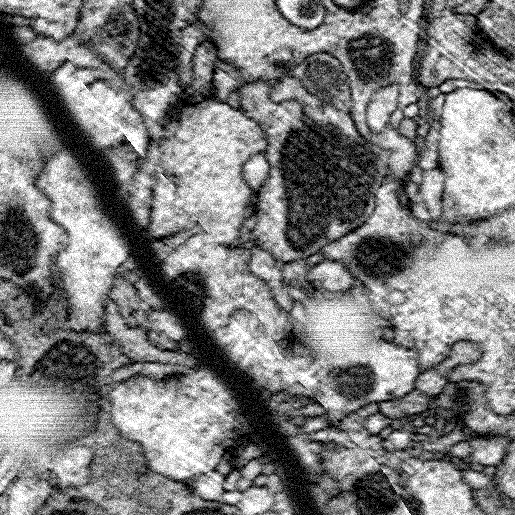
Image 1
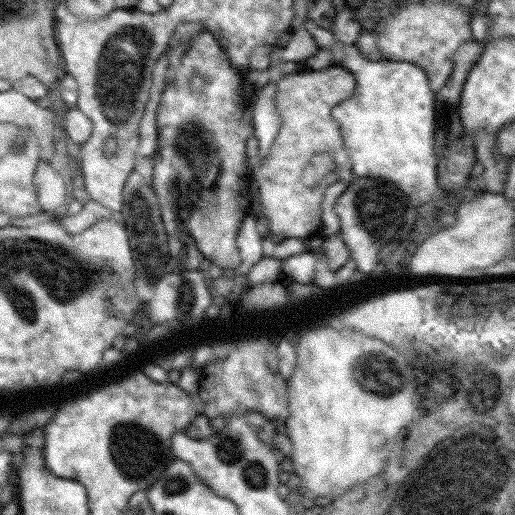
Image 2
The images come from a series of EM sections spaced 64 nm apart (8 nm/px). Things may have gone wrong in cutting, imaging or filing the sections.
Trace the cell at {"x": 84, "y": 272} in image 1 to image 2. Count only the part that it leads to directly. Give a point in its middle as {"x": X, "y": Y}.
{"x": 482, "y": 239}

